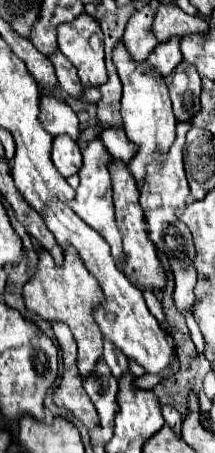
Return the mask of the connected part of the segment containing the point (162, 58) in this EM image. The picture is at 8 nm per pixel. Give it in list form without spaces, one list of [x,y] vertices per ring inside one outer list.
[[[171,38],[167,42],[161,42],[155,46],[155,50],[149,54],[147,62],[159,70],[159,74],[167,76],[171,74],[171,70],[175,70],[175,66],[181,62],[181,50],[179,50],[179,38]]]

